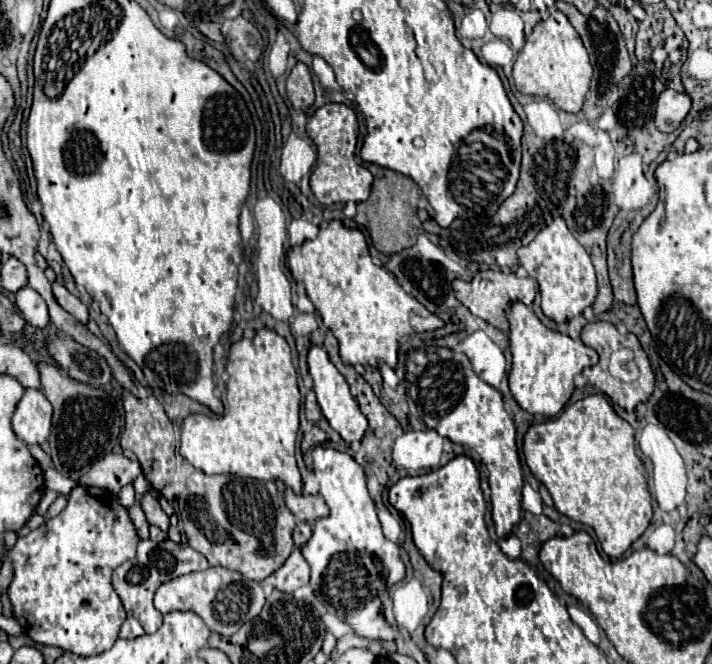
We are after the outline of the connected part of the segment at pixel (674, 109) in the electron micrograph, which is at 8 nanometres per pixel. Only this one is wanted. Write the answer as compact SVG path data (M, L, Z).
M666 88L656 104L656 126L660 132L674 132L690 110L690 96Z

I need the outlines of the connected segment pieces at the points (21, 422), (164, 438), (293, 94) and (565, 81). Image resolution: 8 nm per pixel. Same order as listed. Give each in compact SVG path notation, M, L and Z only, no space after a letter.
M26 388L12 416L12 428L16 436L26 444L44 444L50 434L50 420L52 406L42 390Z
M124 390L124 412L126 412L126 424L120 438L122 448L132 450L138 456L138 462L142 466L142 472L146 480L158 490L176 510L180 518L180 530L188 536L188 544L206 556L210 566L224 566L230 570L240 572L248 580L264 580L272 572L276 572L286 558L290 556L294 542L292 542L292 528L294 528L294 514L284 504L284 484L282 480L246 480L242 476L206 476L204 472L198 472L186 458L178 452L178 436L174 432L166 414L152 412L152 404L132 396Z
M298 62L286 80L286 94L288 100L296 110L306 110L314 102L314 84L312 74L306 64Z
M556 10L548 16L548 20L542 20L534 26L532 34L526 38L524 48L518 52L512 76L516 90L522 94L550 98L556 108L566 112L582 110L592 78L592 64L578 32L568 22L564 12Z

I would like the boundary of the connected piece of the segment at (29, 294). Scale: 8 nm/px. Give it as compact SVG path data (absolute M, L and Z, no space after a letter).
M26 286L26 288L22 288L22 290L16 292L16 306L18 306L22 318L30 326L34 326L34 328L46 328L50 324L46 302L30 286Z

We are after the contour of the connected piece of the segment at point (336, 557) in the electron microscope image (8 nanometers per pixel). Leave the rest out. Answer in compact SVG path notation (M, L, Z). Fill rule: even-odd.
M316 446L312 458L320 494L324 496L330 514L314 522L312 538L300 548L312 570L310 588L330 606L330 612L338 612L358 636L368 640L396 640L398 630L386 622L380 606L382 594L404 580L406 566L400 558L398 544L388 540L382 532L374 502L366 490L366 474L350 454L334 448Z

